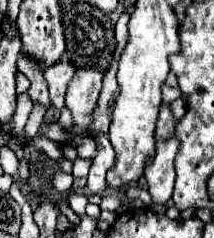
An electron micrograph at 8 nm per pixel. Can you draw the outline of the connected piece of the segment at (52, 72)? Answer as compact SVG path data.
M58 61L54 65L50 65L44 73L46 73L46 81L50 87L50 99L52 105L56 109L64 107L64 93L66 93L66 85L70 83L70 77L74 75L74 65L70 61Z

